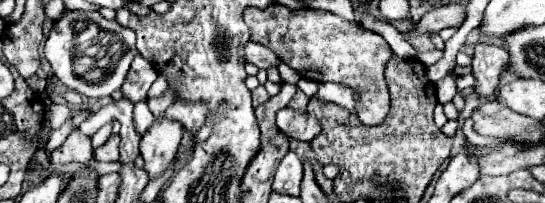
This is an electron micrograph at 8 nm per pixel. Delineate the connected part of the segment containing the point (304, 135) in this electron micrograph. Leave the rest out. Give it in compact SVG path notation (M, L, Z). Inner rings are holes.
M282 108L276 116L276 124L286 136L298 140L312 140L320 132L320 124L312 114L296 112L292 108Z

